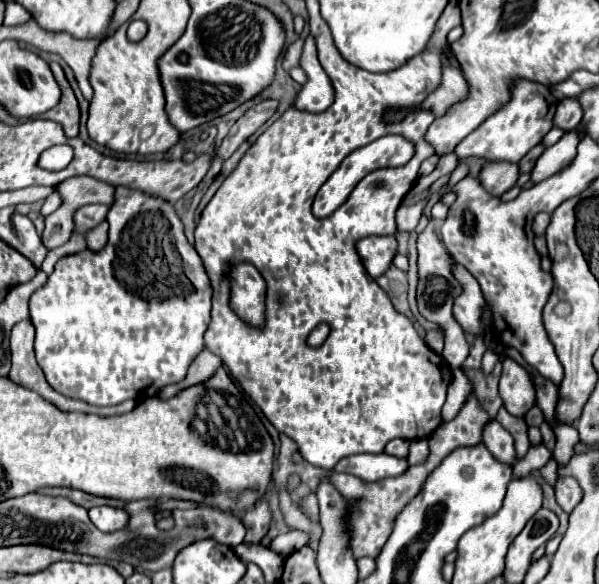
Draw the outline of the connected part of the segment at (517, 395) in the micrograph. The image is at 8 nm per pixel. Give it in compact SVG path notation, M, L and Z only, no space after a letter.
M510 356L504 358L502 366L504 370L500 378L500 396L504 400L504 406L512 416L524 416L536 404L530 374Z

